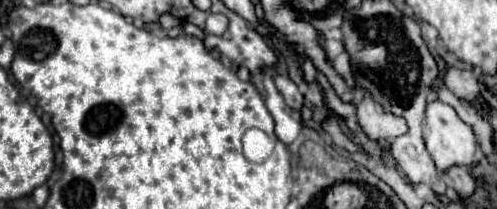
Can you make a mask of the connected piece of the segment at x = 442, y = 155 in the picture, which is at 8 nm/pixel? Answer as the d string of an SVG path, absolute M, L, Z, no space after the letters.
M431 100L429 106L427 106L425 146L427 146L431 158L435 160L435 166L437 166L437 170L441 174L445 174L445 170L449 170L451 166L465 166L465 168L469 168L475 162L477 144L475 144L475 134L473 134L471 126L467 126L457 116L457 112L449 104L443 104L441 100Z

